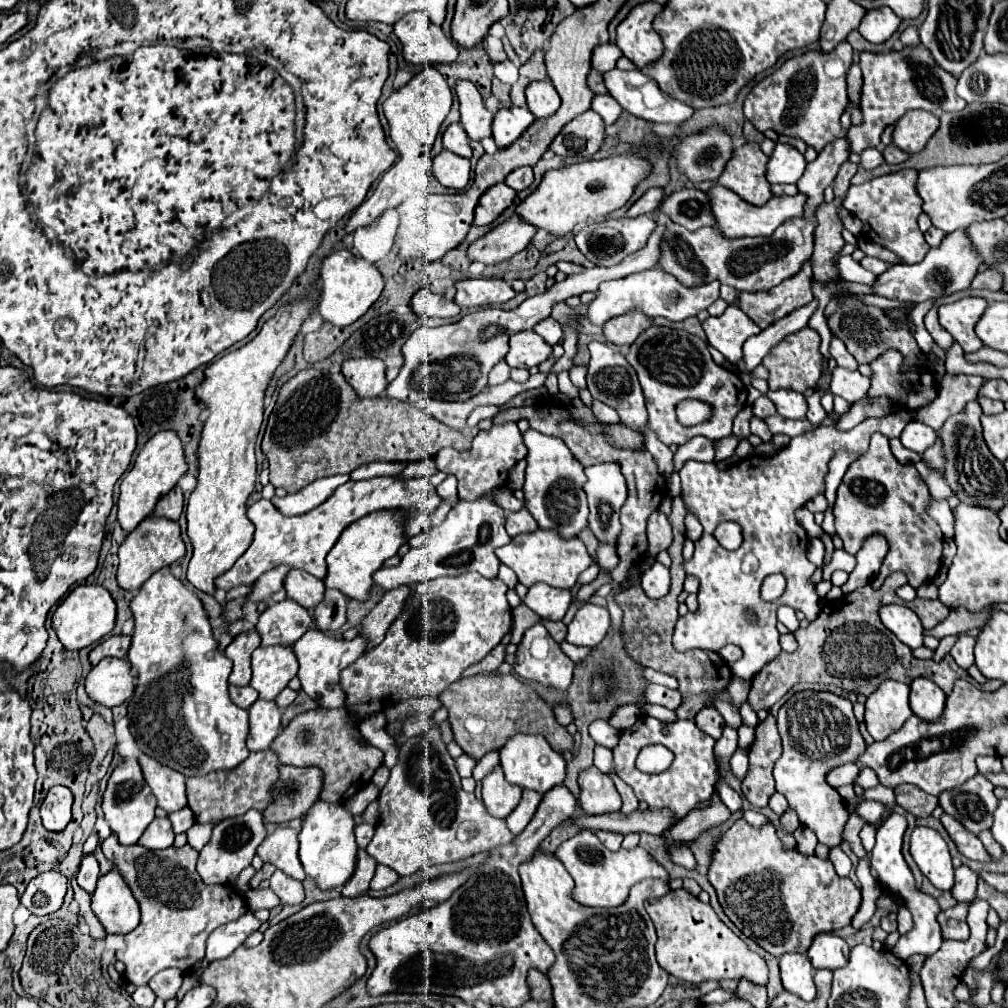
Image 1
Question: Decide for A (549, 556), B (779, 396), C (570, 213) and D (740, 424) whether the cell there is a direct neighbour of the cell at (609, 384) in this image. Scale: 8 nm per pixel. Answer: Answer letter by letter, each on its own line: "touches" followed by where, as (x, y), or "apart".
A: apart
B: apart
C: apart
D: apart

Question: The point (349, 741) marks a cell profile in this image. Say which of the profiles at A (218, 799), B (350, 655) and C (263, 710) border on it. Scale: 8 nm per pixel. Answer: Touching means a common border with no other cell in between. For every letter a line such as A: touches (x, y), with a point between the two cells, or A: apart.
A: touches (275, 754)
B: touches (330, 709)
C: touches (275, 737)

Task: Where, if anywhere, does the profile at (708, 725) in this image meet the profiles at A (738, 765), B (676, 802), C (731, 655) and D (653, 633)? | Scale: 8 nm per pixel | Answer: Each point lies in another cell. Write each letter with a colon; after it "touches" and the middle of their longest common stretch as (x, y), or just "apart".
A: apart
B: touches (703, 731)
C: apart
D: touches (701, 709)

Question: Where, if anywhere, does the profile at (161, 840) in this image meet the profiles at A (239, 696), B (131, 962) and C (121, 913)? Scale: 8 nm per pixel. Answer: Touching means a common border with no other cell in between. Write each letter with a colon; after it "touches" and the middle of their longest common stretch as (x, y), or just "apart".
A: apart
B: touches (152, 849)
C: apart

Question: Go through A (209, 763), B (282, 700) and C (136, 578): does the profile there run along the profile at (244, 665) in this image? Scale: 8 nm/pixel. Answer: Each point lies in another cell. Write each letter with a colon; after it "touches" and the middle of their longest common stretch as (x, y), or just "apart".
A: touches (231, 667)
B: apart
C: apart

